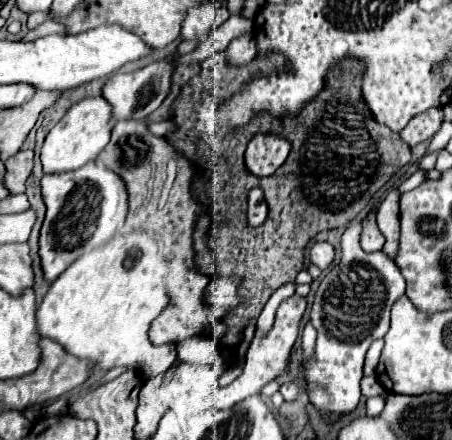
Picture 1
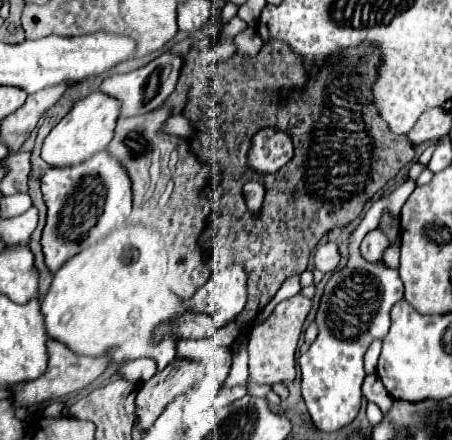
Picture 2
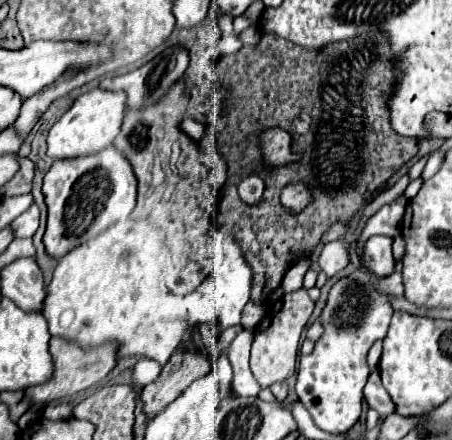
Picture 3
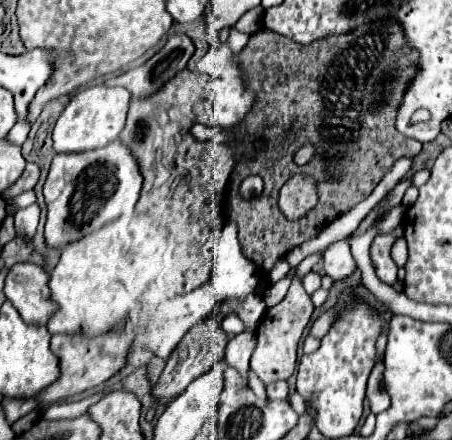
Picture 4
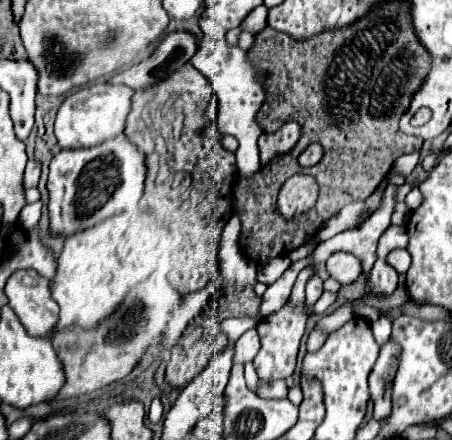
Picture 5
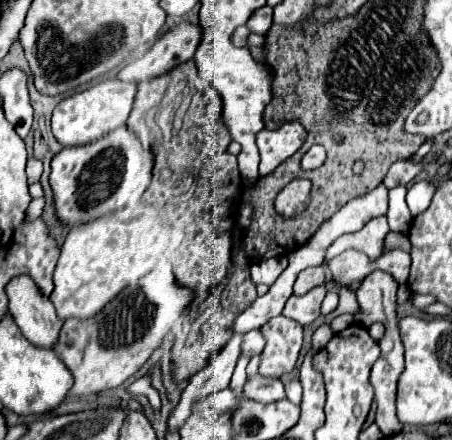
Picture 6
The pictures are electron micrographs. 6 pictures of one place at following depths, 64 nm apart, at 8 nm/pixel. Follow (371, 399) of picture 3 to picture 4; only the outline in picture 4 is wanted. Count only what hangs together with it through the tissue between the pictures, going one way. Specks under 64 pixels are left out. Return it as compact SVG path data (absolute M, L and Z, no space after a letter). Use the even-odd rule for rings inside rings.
M378 360L378 364L374 366L374 370L370 372L370 378L368 378L368 390L366 390L366 396L370 400L370 408L374 414L380 414L384 410L388 410L388 392L384 390L384 360Z

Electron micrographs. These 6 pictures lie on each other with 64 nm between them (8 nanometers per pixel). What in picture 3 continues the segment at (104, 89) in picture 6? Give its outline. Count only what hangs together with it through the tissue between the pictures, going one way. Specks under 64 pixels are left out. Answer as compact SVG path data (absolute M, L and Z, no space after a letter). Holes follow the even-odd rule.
M94 88L90 92L80 94L74 100L74 104L62 114L62 118L50 128L48 156L52 156L54 160L62 160L96 154L108 148L120 132L124 112L126 112L126 94L122 90L110 92L104 88Z

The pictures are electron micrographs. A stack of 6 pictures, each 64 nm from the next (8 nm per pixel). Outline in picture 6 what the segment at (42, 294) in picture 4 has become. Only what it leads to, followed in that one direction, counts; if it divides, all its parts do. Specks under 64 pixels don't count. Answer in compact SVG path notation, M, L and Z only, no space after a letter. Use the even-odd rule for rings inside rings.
M16 276L6 288L10 298L10 314L22 336L38 348L54 348L62 320L56 316L50 298L36 292L36 284L26 276Z

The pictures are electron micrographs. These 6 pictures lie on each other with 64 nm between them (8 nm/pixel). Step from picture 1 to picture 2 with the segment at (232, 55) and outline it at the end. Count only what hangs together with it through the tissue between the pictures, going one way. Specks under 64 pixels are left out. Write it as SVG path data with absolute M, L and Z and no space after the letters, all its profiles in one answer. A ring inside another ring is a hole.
M247 27L243 32L239 33L234 42L237 46L236 53L244 54L244 56L254 56L258 54L258 50L263 45L263 41L257 30L252 27Z

